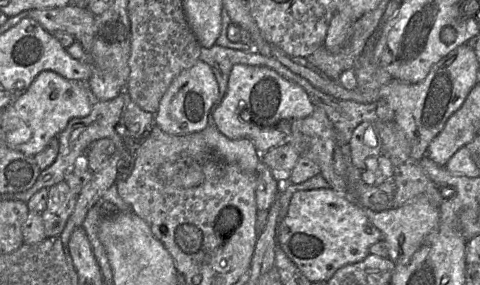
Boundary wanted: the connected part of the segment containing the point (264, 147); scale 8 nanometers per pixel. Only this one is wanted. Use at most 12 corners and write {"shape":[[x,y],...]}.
{"shape":[[235,64],[214,125],[260,154],[314,110],[264,66]]}

